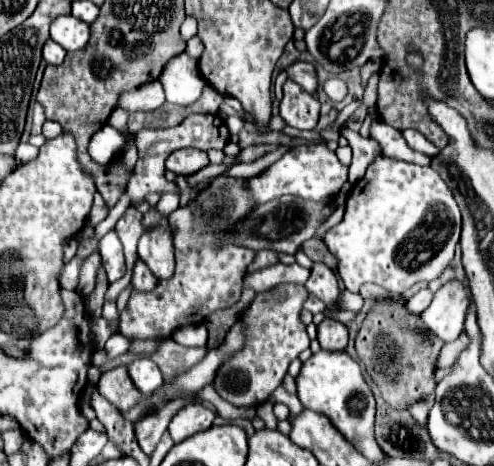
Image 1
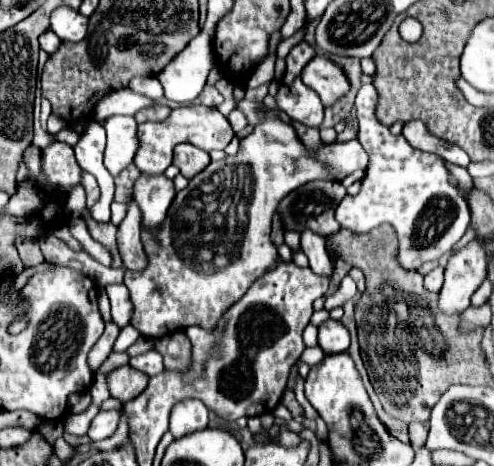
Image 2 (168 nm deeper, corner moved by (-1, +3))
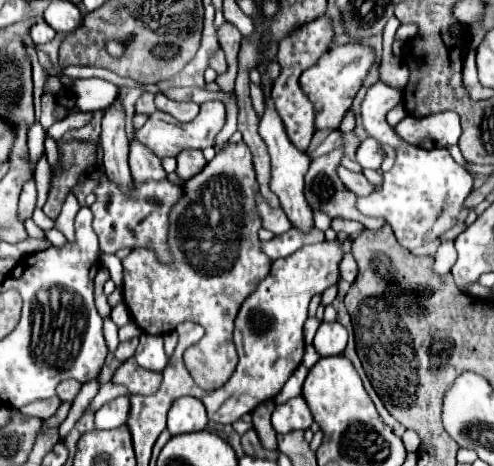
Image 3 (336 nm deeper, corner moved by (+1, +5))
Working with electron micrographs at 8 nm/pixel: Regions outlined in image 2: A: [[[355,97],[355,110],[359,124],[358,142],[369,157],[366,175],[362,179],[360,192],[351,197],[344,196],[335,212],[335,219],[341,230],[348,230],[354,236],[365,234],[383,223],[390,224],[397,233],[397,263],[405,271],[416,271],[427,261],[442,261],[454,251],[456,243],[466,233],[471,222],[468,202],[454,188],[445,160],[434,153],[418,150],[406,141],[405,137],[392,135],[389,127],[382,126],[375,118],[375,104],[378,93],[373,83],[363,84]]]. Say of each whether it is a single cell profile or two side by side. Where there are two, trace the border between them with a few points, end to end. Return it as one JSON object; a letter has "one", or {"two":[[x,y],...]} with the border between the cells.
{"A":"one"}

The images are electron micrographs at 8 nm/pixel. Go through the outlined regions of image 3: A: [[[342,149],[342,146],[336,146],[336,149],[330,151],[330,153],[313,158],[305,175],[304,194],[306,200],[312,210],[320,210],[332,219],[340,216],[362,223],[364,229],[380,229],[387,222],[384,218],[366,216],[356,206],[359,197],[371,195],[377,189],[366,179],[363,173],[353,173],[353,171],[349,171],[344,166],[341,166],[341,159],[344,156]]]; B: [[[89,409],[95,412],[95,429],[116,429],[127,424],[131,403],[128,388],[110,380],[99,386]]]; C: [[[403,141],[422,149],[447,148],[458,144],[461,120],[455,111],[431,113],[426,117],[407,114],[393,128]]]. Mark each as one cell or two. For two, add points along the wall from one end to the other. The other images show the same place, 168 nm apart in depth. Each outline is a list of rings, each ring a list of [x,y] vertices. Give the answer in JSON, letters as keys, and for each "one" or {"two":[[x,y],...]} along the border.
{"A":{"two":[[341,166],[336,171],[339,178],[358,197]]},"B":{"two":[[128,395],[124,394],[112,398],[95,412]]},"C":"one"}

